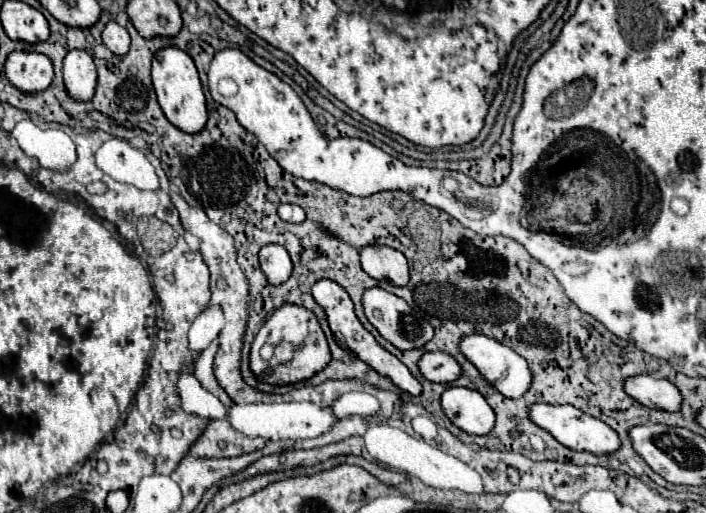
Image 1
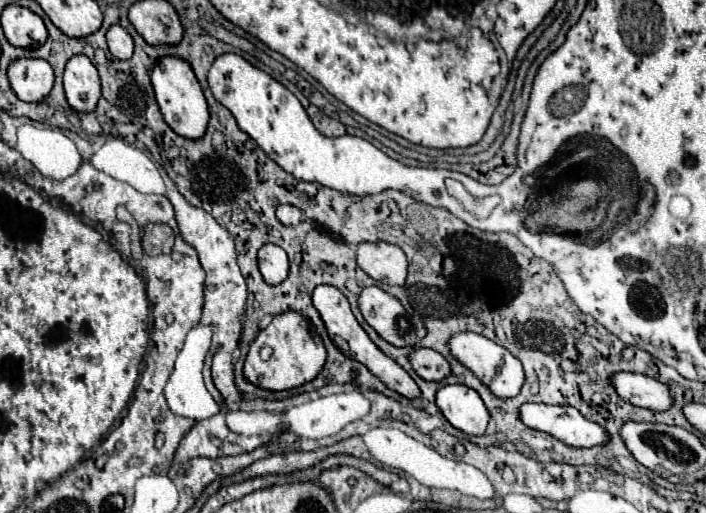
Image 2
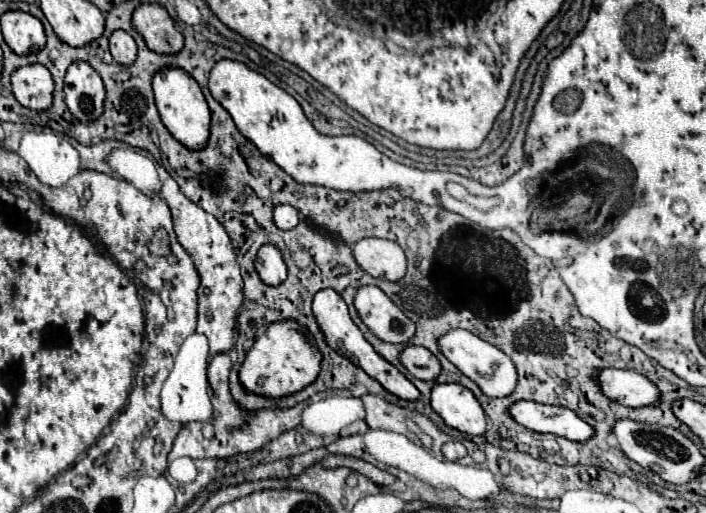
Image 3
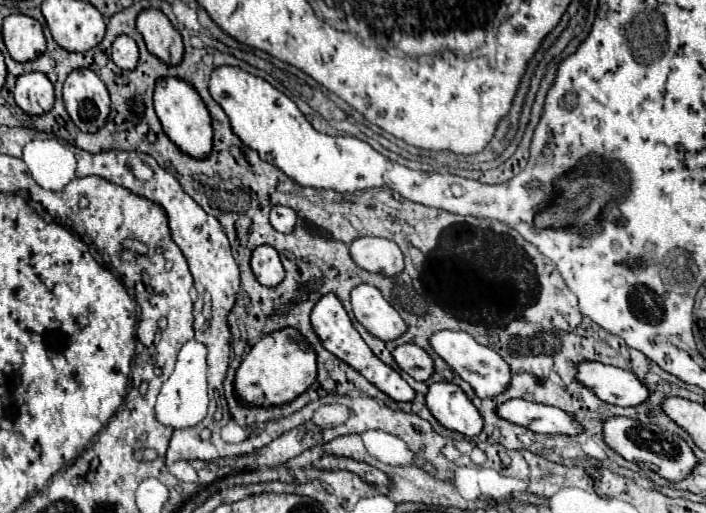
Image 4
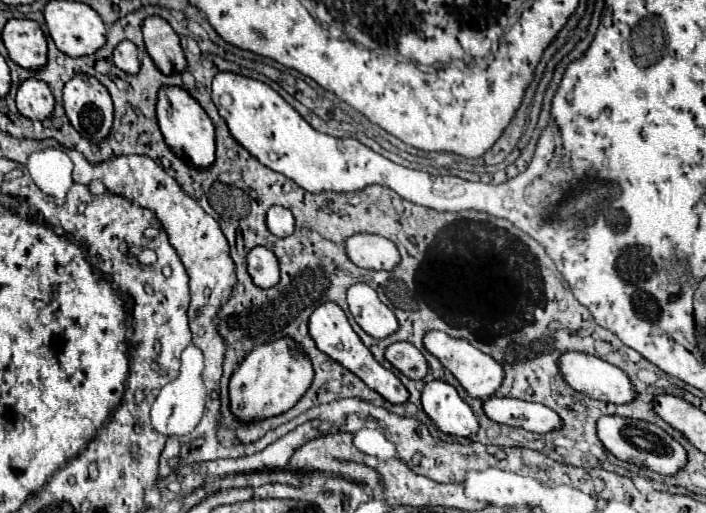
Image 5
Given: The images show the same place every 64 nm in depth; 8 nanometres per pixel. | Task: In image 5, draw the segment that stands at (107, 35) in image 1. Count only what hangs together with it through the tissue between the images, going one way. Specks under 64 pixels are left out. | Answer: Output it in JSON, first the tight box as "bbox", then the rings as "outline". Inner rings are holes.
{"bbox":[112,40,140,74],"outline":[[[124,40],[124,42],[120,42],[120,44],[116,46],[112,60],[114,60],[114,64],[116,64],[120,70],[124,70],[124,72],[128,72],[128,74],[140,72],[138,48],[136,48],[130,40]]]}

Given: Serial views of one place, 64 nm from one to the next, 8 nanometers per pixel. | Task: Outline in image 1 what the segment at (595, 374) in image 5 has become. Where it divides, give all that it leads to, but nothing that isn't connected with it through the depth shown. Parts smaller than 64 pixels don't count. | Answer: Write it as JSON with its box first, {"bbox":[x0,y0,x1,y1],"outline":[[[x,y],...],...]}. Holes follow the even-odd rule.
{"bbox":[624,374,682,412],"outline":[[[648,374],[630,376],[628,380],[624,380],[624,392],[632,396],[632,400],[636,400],[638,404],[644,404],[646,408],[666,412],[676,412],[682,402],[682,396],[674,384]]]}

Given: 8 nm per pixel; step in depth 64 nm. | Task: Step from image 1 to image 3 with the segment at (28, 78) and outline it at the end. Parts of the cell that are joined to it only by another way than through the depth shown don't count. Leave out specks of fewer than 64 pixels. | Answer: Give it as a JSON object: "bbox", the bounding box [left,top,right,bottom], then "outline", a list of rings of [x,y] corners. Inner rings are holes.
{"bbox":[12,64,54,112],"outline":[[[42,64],[22,66],[12,74],[12,92],[24,108],[42,112],[52,106],[54,80]]]}

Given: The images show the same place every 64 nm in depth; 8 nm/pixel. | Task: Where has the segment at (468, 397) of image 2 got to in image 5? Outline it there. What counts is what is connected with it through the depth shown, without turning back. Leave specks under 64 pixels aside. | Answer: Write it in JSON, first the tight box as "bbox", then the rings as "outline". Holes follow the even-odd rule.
{"bbox":[420,380,478,438],"outline":[[[442,380],[426,382],[420,400],[426,416],[440,432],[458,438],[472,438],[476,434],[478,420],[474,412],[450,384]]]}

